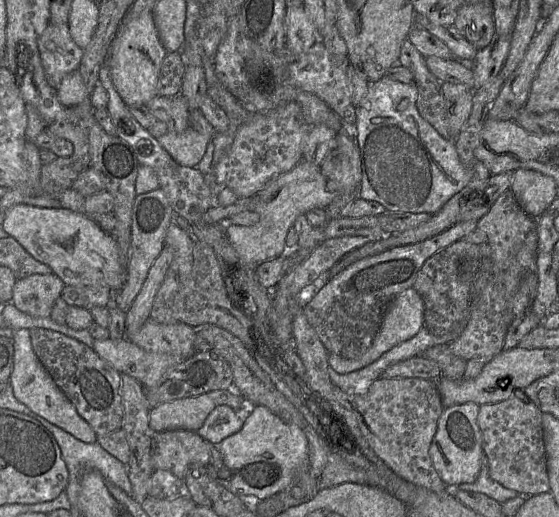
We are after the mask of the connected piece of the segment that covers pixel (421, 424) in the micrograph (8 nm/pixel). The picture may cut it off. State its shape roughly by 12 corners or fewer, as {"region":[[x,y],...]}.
{"region":[[378,378],[333,401],[398,476],[452,492],[429,447],[444,405],[435,381]]}

